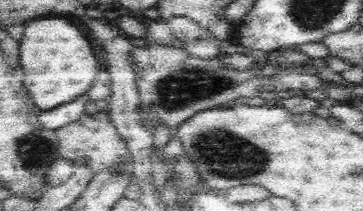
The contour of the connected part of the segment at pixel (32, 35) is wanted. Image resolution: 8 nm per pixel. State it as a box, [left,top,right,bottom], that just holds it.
[18,18,103,111]

